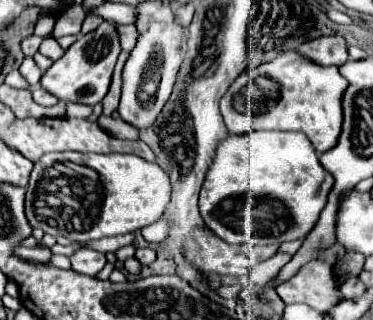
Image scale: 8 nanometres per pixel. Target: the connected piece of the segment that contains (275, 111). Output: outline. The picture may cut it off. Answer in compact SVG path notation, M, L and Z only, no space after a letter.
M290 51L252 71L246 69L220 99L220 111L232 135L260 129L302 131L318 153L326 153L338 143L344 91L346 79L338 73L338 67L322 67Z

